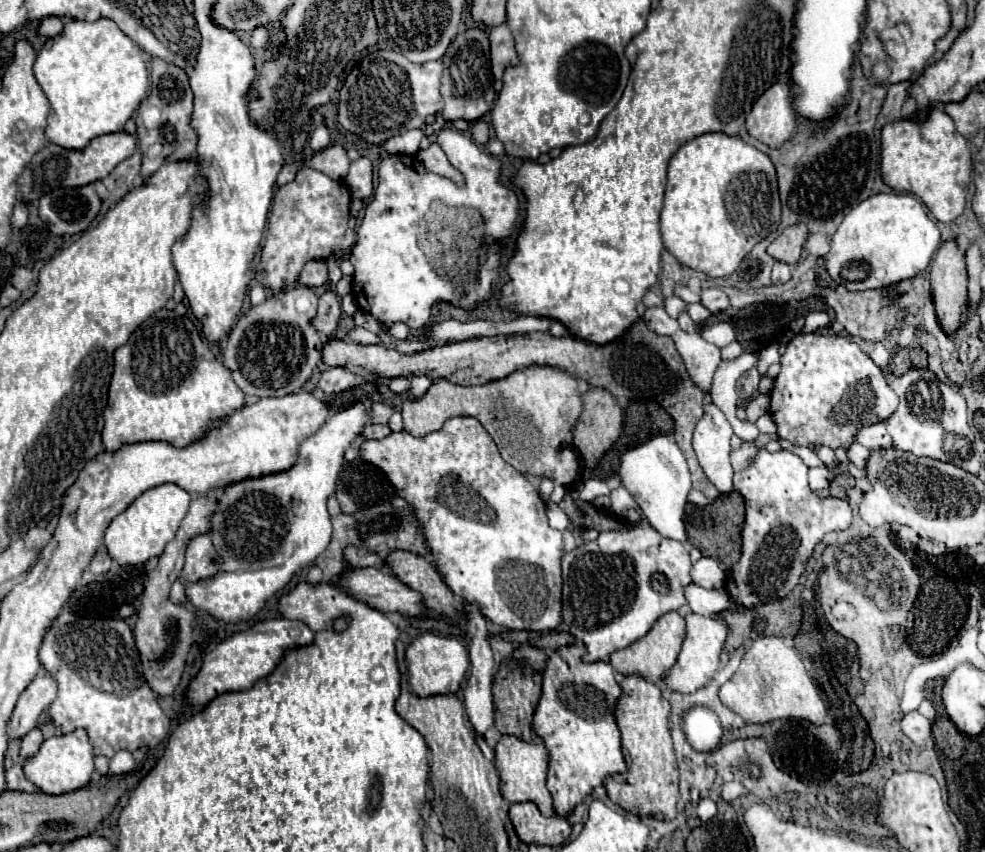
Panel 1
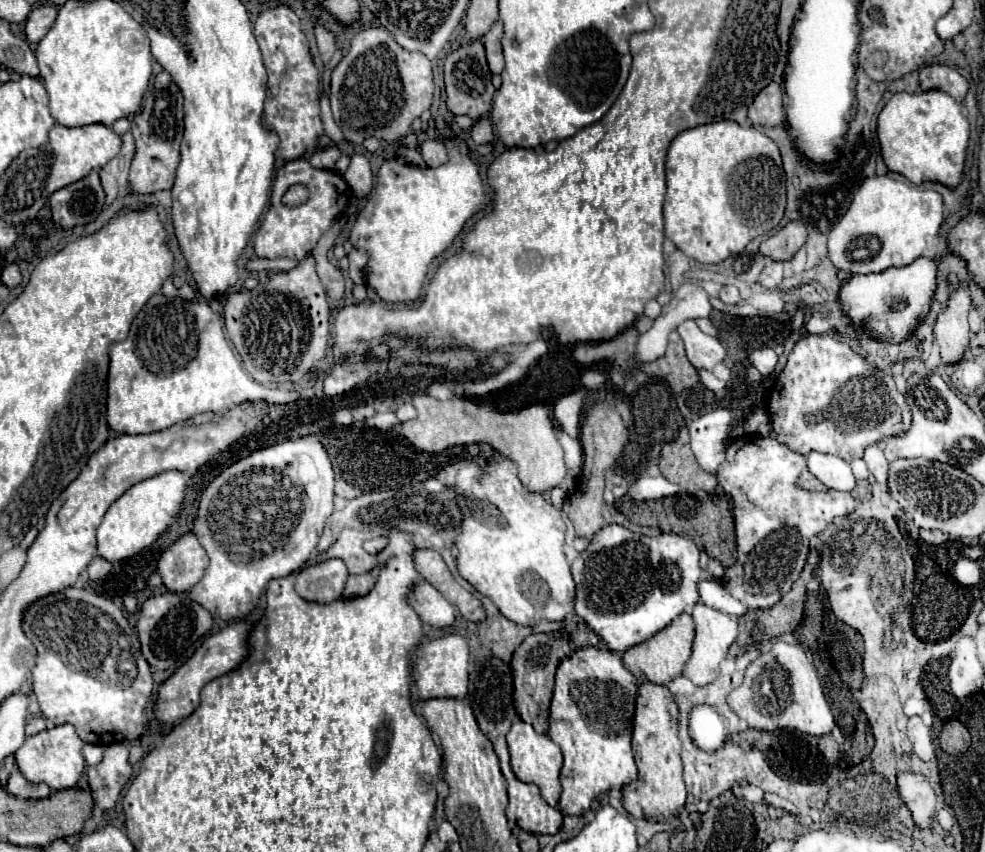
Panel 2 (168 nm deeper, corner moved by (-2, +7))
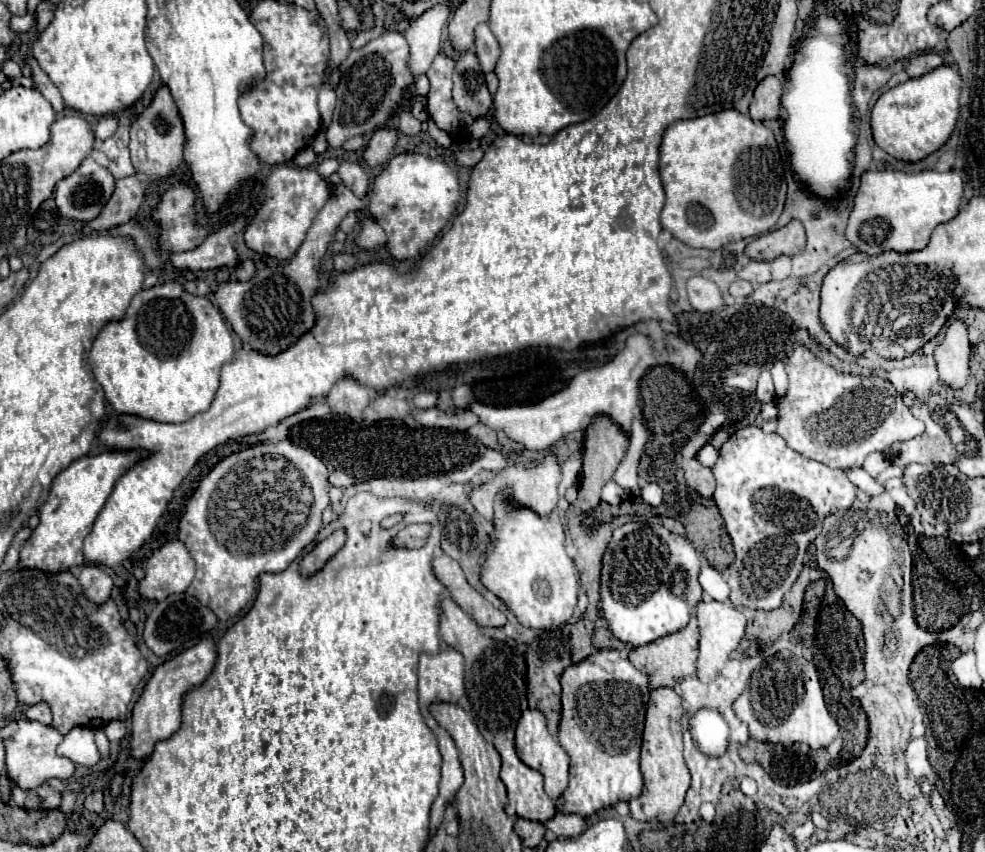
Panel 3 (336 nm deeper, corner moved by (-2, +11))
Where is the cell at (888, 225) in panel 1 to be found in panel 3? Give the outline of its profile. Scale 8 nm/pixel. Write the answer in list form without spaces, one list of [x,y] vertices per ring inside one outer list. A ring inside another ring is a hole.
[[[866,171],[862,173],[844,235],[856,251],[866,255],[880,255],[886,251],[920,251],[928,245],[938,223],[946,223],[956,217],[960,199],[960,171],[922,171],[916,175],[900,171]]]

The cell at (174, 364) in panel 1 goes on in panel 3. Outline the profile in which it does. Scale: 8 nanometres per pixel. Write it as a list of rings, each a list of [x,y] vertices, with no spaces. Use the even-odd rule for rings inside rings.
[[[170,281],[142,289],[132,299],[126,317],[100,331],[90,351],[90,365],[116,413],[182,423],[210,407],[220,385],[220,369],[234,359],[234,353],[220,309]]]

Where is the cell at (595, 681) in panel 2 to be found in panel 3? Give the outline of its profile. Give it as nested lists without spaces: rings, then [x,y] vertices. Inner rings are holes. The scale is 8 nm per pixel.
[[[600,649],[564,669],[560,745],[570,757],[570,783],[562,793],[562,811],[590,817],[616,801],[630,801],[642,793],[638,767],[646,703],[650,699],[648,675],[638,671],[614,649]]]

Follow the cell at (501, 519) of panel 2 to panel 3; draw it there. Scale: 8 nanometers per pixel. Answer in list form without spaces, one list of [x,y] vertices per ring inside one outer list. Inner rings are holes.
[[[502,487],[494,497],[494,517],[492,517],[494,537],[480,567],[480,581],[484,583],[486,589],[490,589],[496,597],[500,597],[506,603],[506,607],[516,615],[516,619],[524,627],[538,629],[538,627],[562,625],[572,619],[578,601],[578,577],[574,561],[564,551],[564,527],[556,511],[552,511],[544,521],[530,507],[516,505],[514,501],[510,501],[512,497],[510,491],[512,491],[510,487]]]

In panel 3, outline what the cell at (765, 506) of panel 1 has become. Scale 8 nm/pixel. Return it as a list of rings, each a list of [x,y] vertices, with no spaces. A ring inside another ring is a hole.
[[[744,427],[732,433],[722,445],[712,473],[716,477],[714,501],[734,543],[734,567],[740,573],[740,587],[748,597],[748,605],[752,609],[776,609],[786,591],[798,579],[804,565],[804,553],[810,541],[814,541],[822,531],[824,517],[836,507],[848,509],[856,499],[856,487],[846,479],[844,471],[802,457],[792,451],[778,433],[764,433],[760,427]]]

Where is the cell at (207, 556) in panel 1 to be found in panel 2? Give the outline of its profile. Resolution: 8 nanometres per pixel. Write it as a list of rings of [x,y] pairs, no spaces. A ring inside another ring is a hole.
[[[186,533],[174,545],[162,553],[158,561],[158,575],[172,593],[190,591],[204,575],[208,567],[208,555],[198,543],[194,533]]]

